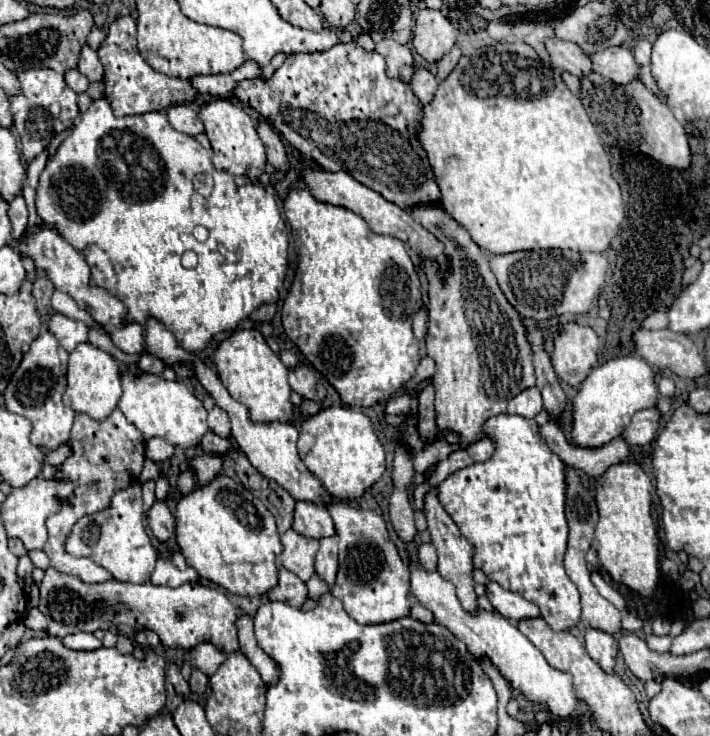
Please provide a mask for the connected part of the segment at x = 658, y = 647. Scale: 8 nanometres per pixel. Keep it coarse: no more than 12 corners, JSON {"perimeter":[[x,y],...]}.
{"perimeter":[[648,635],[646,643],[652,651],[666,653],[672,645],[670,635]]}

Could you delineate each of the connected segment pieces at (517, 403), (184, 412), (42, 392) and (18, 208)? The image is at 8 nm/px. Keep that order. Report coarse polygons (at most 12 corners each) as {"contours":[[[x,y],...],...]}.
{"contours":[[[536,387],[524,389],[508,403],[508,413],[534,419],[542,411]],[[132,363],[118,407],[144,435],[198,445],[206,409],[182,381]],[[38,335],[6,391],[8,411],[32,421],[32,443],[66,443],[68,351]],[[18,195],[9,203],[8,217],[18,243],[26,231],[29,212],[25,199]]]}

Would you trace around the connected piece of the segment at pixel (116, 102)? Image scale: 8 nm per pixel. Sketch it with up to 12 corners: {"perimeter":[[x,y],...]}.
{"perimeter":[[116,19],[98,57],[114,115],[196,97],[138,53],[136,21]]}

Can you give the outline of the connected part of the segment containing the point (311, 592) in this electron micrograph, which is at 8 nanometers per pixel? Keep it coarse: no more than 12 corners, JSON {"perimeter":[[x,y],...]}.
{"perimeter":[[312,575],[306,583],[308,597],[316,601],[328,591],[318,575]]}

